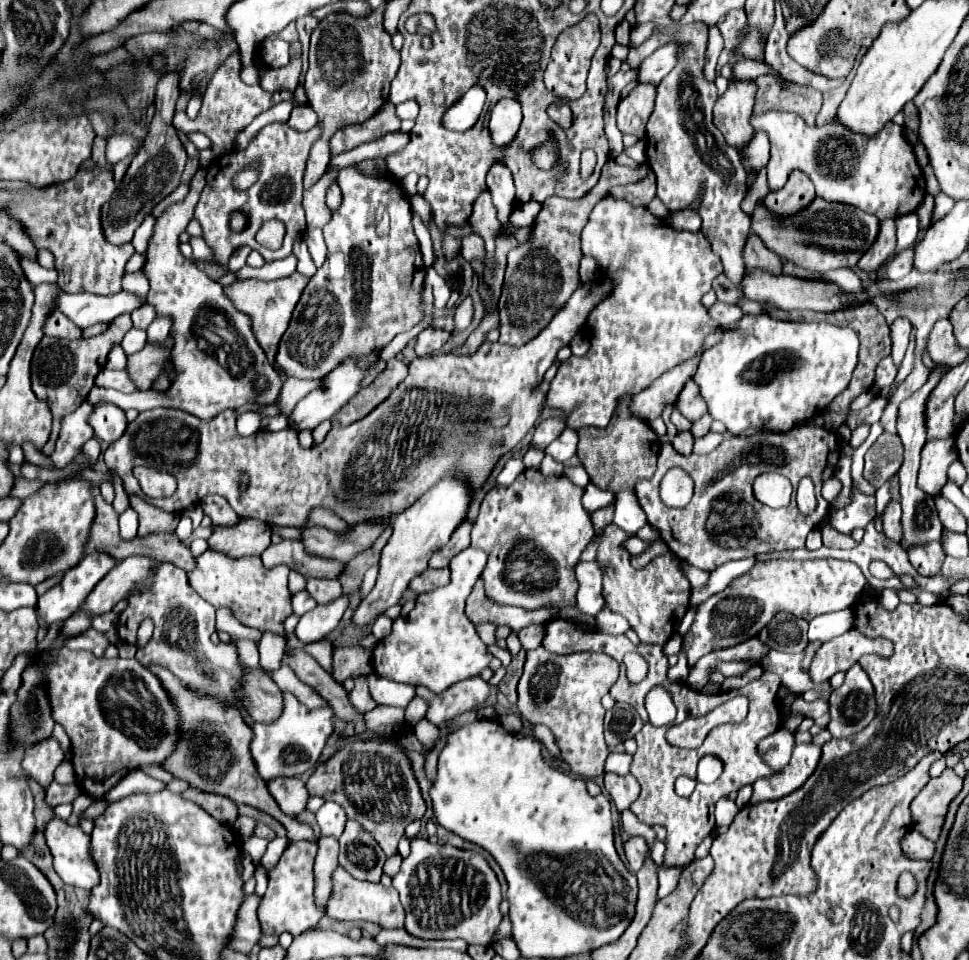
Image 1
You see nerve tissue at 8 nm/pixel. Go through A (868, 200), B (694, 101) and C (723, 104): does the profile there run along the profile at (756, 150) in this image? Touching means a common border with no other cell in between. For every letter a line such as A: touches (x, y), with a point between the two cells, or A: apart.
A: touches (768, 141)
B: touches (740, 162)
C: touches (748, 140)

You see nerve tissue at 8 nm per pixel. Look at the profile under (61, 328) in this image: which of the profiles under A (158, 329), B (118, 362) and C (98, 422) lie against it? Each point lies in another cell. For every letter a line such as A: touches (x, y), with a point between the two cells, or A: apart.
A: apart
B: apart
C: apart

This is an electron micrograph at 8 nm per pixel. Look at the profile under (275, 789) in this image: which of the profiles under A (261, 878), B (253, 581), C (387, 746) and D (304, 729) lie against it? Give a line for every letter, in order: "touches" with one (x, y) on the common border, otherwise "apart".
A: apart
B: apart
C: touches (307, 790)
D: touches (283, 776)

